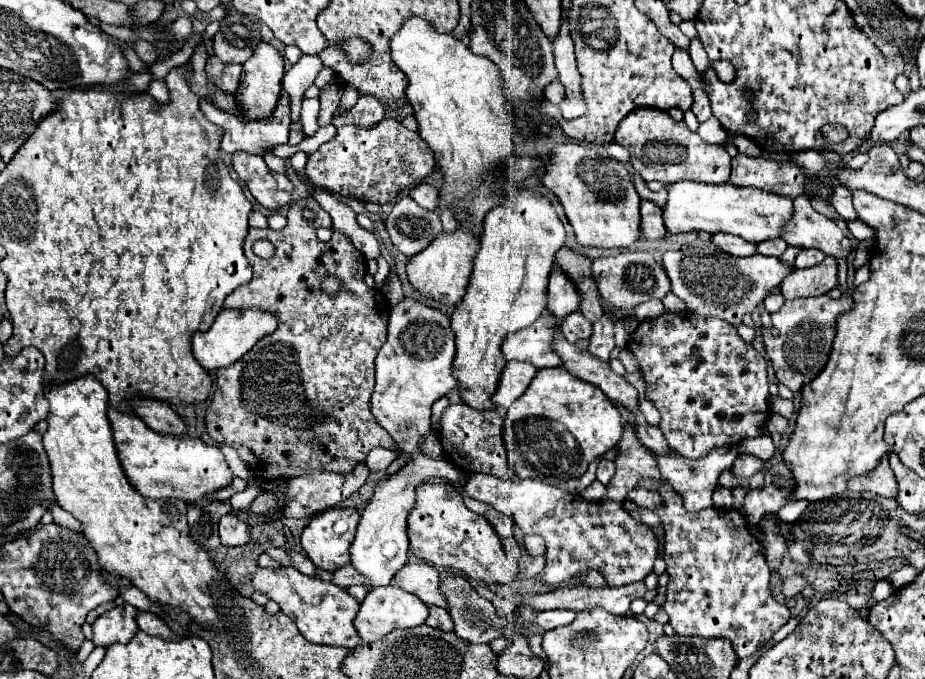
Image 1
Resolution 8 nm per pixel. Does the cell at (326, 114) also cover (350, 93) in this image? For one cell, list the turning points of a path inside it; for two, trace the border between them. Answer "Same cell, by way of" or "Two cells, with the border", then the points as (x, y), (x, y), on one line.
Two cells, with the border (336, 116), (335, 111), (339, 108), (341, 95), (343, 95), (343, 88)

